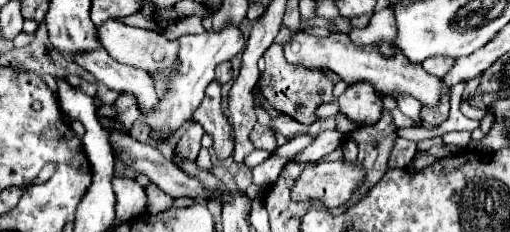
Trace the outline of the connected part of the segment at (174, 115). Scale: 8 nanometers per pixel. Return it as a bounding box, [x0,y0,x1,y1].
[146,24,246,142]

